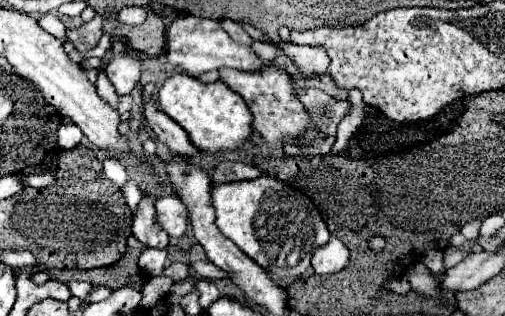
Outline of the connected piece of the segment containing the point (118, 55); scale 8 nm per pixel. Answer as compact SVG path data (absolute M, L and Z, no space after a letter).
M118 40L116 46L112 46L112 58L108 60L104 70L112 80L112 84L116 86L116 92L124 94L124 92L132 92L140 82L142 62L134 56L134 52L130 52L128 44Z

